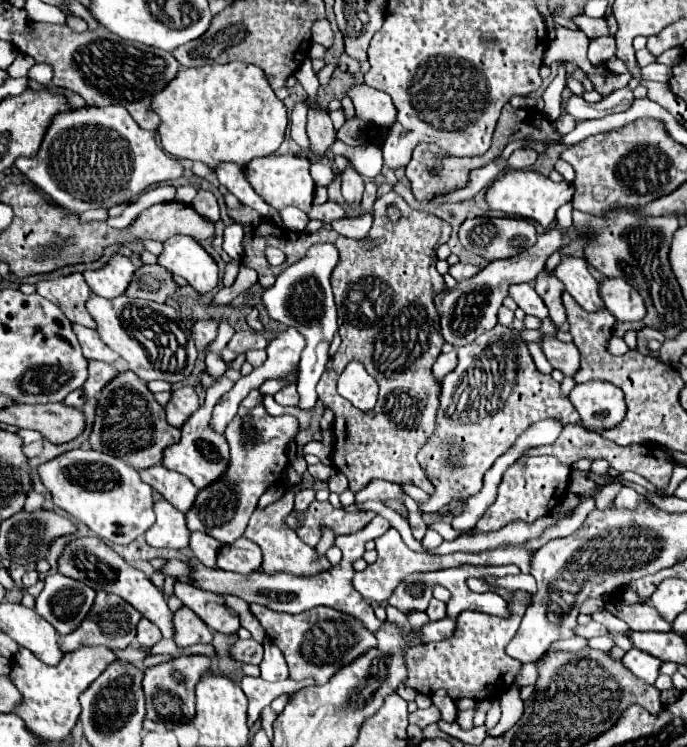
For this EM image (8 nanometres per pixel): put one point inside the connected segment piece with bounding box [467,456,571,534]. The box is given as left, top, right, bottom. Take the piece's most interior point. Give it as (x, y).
(531, 488)

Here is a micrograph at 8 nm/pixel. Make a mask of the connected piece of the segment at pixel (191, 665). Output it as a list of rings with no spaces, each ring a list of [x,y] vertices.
[[[179,656],[165,664],[147,668],[143,678],[143,690],[147,698],[147,718],[165,724],[169,730],[175,730],[177,726],[191,722],[195,712],[195,686],[205,672],[211,672],[209,656]]]

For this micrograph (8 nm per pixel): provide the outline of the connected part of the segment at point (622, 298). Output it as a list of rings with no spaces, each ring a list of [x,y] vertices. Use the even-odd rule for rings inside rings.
[[[621,278],[605,280],[599,284],[601,298],[607,306],[607,310],[617,318],[617,320],[643,320],[645,318],[645,304],[639,292],[627,284]]]

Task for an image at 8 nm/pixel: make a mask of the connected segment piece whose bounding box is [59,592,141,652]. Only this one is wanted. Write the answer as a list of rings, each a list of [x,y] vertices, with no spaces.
[[[97,592],[93,608],[89,610],[89,616],[85,616],[81,626],[77,630],[73,630],[69,636],[61,636],[61,640],[59,640],[61,650],[73,652],[79,646],[107,646],[111,650],[127,648],[135,640],[135,632],[137,632],[135,628],[137,628],[139,620],[141,620],[141,614],[135,608],[131,608],[131,604],[127,604],[125,600],[121,600],[115,594]]]

